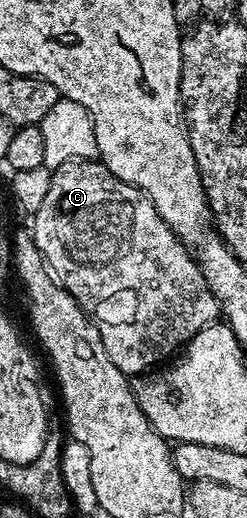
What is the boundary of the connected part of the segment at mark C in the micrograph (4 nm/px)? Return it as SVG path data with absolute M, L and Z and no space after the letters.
M95 159L71 160L70 163L55 169L50 182L50 190L46 193L46 199L42 201L42 206L36 211L31 224L30 231L34 242L48 263L52 275L56 277L60 287L65 288L80 303L87 316L96 323L98 334L102 334L102 342L106 346L106 354L110 354L110 362L114 362L114 366L118 366L118 370L122 370L125 376L135 378L155 369L161 362L169 359L167 356L171 352L179 353L188 341L194 338L194 334L198 334L198 330L217 323L218 317L221 315L220 304L216 301L216 295L210 290L200 265L196 263L196 259L192 257L188 247L176 237L172 227L163 220L156 207L153 206L152 199L140 189L114 178L114 174L110 174L110 170L105 164L101 164Z

